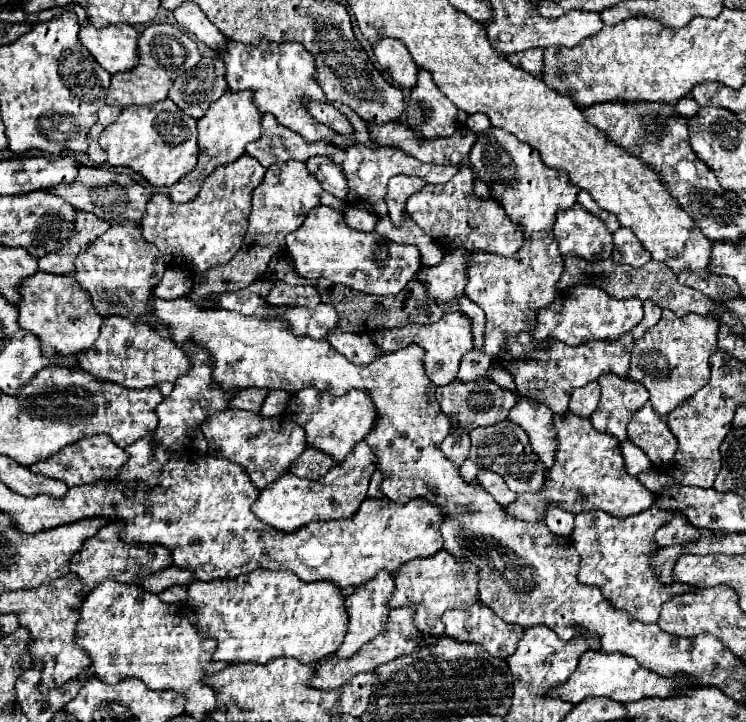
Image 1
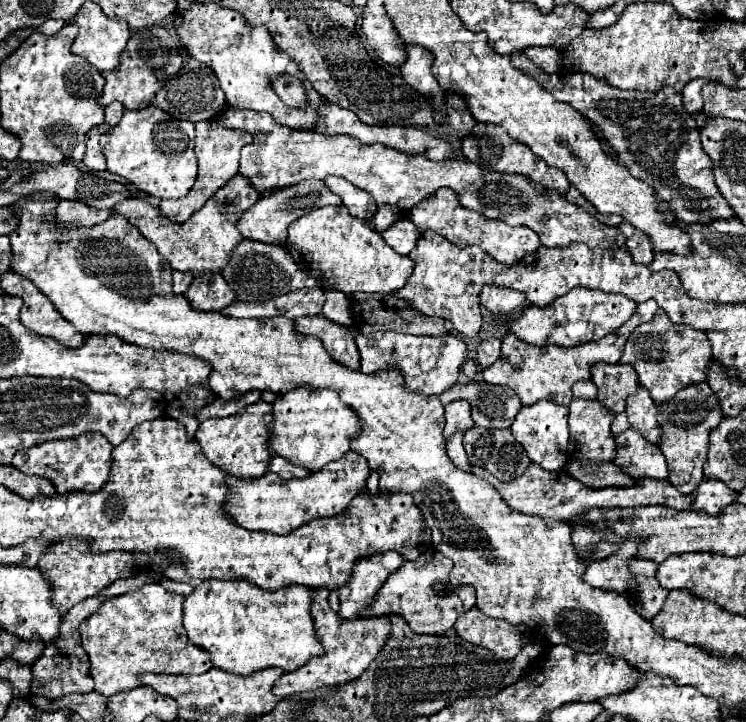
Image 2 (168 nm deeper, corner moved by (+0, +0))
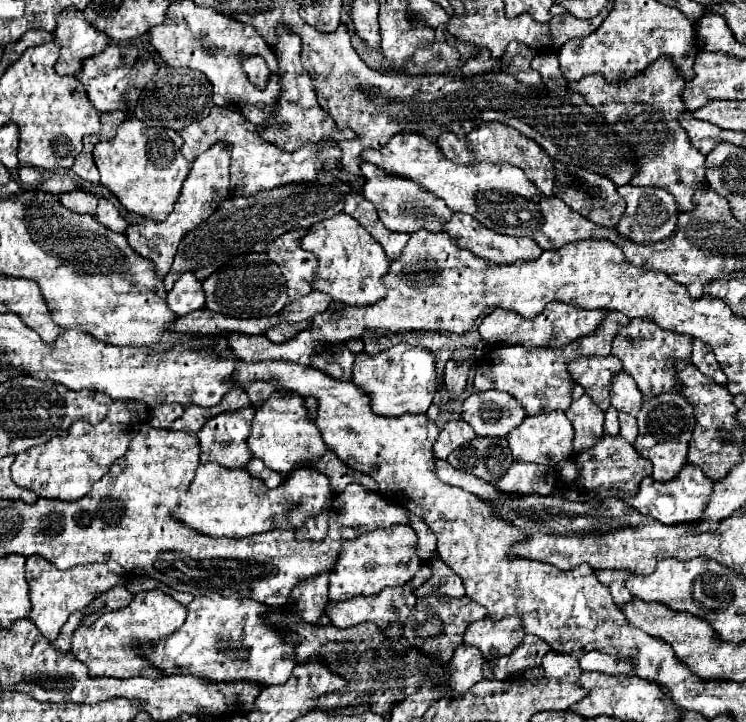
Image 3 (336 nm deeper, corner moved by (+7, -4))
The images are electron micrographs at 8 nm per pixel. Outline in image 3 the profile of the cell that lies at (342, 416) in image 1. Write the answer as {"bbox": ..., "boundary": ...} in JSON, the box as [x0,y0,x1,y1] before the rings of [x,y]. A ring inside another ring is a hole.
{"bbox":[247,393,329,475],"boundary":[[[273,393],[273,397],[269,397],[265,405],[257,409],[247,445],[255,457],[281,475],[289,475],[301,465],[313,465],[313,461],[319,461],[321,453],[329,449],[325,447],[315,421],[307,413],[305,397],[299,393]]]}

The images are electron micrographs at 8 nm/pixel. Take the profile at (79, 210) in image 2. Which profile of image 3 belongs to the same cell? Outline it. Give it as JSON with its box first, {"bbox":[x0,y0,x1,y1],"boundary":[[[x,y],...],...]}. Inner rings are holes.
{"bbox":[59,191,97,215],"boundary":[[[71,191],[71,193],[63,193],[59,197],[61,205],[67,207],[69,211],[77,211],[77,213],[87,213],[87,215],[95,215],[97,209],[97,197],[93,193],[87,191]]]}

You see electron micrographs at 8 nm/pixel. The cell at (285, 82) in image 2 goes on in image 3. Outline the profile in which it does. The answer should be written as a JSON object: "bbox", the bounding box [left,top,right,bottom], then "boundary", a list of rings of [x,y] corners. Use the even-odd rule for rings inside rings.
{"bbox":[243,57,269,89],"boundary":[[[249,57],[243,61],[243,69],[249,77],[249,81],[257,87],[257,89],[265,89],[269,83],[269,69],[267,63],[263,61],[263,57]]]}

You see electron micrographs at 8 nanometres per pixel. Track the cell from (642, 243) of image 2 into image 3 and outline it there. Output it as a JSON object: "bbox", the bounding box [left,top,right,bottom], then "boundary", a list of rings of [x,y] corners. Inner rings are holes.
{"bbox":[615,185,677,245],"boundary":[[[623,185],[617,187],[619,195],[625,199],[627,209],[615,227],[625,239],[637,241],[641,245],[653,245],[659,243],[667,237],[671,237],[673,229],[677,227],[677,205],[673,195],[665,193],[665,189],[655,189],[655,187],[633,187],[633,185]]]}

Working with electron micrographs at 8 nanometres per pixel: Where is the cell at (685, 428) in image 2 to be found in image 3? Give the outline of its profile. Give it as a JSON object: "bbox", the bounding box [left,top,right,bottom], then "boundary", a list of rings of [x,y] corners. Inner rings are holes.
{"bbox":[633,393,695,483],"boundary":[[[661,393],[657,397],[649,397],[643,403],[637,415],[637,423],[639,423],[639,437],[633,445],[645,459],[653,463],[655,469],[651,477],[659,483],[673,481],[673,477],[677,477],[677,473],[681,473],[681,469],[689,463],[687,459],[689,439],[695,429],[693,405],[689,405],[683,393]]]}

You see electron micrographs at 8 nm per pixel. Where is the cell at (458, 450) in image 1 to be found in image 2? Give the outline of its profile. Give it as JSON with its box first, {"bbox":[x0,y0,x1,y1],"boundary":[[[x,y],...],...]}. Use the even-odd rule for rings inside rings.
{"bbox":[444,401,474,437],"boundary":[[[452,401],[446,405],[446,427],[444,427],[444,437],[456,433],[456,431],[466,431],[474,427],[474,421],[470,417],[470,405],[468,401]]]}

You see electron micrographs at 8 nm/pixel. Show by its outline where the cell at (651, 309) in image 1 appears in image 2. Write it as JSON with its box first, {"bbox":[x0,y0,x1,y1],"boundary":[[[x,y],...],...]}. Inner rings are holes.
{"bbox":[482,301,658,405],"boundary":[[[656,301],[640,303],[636,307],[634,315],[620,329],[616,329],[608,337],[602,337],[598,341],[588,341],[588,343],[576,345],[576,347],[558,347],[558,345],[532,347],[532,345],[516,339],[516,335],[508,333],[502,339],[502,355],[496,359],[496,363],[492,367],[482,371],[484,381],[490,385],[506,385],[506,387],[514,389],[516,395],[520,397],[522,405],[534,405],[538,401],[552,401],[558,405],[568,405],[572,401],[572,385],[576,381],[590,379],[590,367],[598,361],[618,363],[622,357],[628,335],[640,323],[650,321],[654,317],[656,309],[658,309]]]}

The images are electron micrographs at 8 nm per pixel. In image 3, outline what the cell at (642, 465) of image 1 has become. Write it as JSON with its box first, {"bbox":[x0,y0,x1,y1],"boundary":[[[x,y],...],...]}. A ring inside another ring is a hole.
{"bbox":[605,407,619,435],"boundary":[[[609,407],[605,411],[605,433],[607,435],[617,435],[619,433],[619,421],[617,421],[617,409]]]}

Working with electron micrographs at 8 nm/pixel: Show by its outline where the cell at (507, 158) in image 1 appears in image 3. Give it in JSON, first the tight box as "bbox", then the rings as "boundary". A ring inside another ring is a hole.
{"bbox":[437,123,553,195],"boundary":[[[483,123],[479,127],[475,127],[469,135],[465,137],[457,137],[453,133],[445,133],[439,141],[437,141],[439,149],[443,151],[443,155],[457,163],[457,165],[471,165],[471,163],[481,163],[481,161],[491,161],[491,163],[509,163],[515,165],[519,169],[525,171],[527,179],[533,181],[533,185],[537,189],[541,189],[541,193],[545,195],[553,195],[553,159],[533,141],[527,139],[525,135],[521,135],[517,129],[503,125],[503,123]]]}

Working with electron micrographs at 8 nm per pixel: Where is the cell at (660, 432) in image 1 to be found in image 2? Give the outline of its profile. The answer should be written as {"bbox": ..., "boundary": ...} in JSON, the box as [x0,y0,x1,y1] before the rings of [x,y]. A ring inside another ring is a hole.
{"bbox":[626,385,660,443],"boundary":[[[640,385],[636,389],[636,393],[632,393],[626,399],[626,413],[628,413],[628,421],[630,427],[636,429],[638,433],[642,433],[642,437],[650,443],[656,443],[660,439],[660,425],[658,425],[658,407],[652,401],[648,389],[644,385]]]}

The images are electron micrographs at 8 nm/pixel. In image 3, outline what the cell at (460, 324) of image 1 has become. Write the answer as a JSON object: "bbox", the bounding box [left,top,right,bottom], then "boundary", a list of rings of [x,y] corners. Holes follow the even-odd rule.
{"bbox":[353,343,439,417],"boundary":[[[399,343],[391,349],[385,349],[377,355],[357,353],[353,367],[353,383],[361,387],[371,397],[371,407],[377,415],[399,417],[405,413],[425,413],[433,403],[433,397],[439,387],[435,357],[429,349],[411,347]]]}

